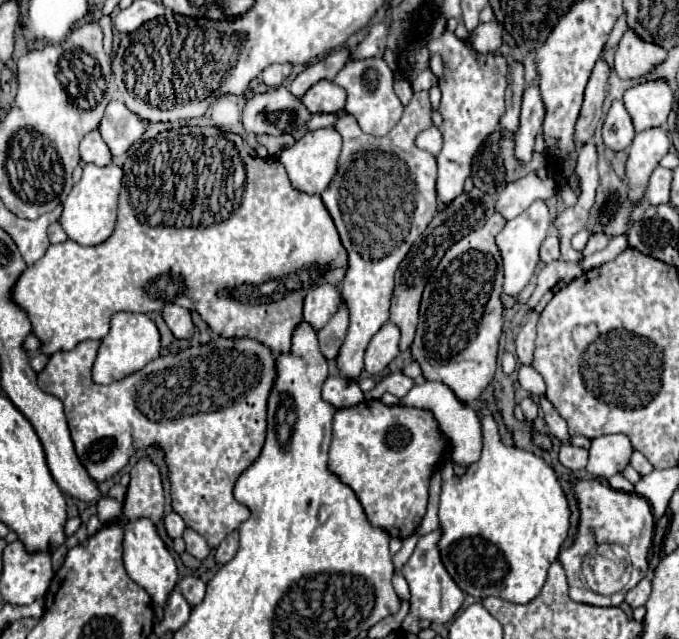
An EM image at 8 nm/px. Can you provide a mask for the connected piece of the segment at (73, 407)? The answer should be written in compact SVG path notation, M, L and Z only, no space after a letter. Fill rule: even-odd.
M215 338L211 340L211 344L213 346L193 346L181 350L177 356L159 356L149 362L141 372L109 386L101 386L95 384L91 378L89 356L83 356L83 348L99 348L99 340L85 340L71 352L53 354L45 370L39 372L37 382L43 392L57 396L63 402L77 456L95 482L103 482L115 476L137 450L159 442L167 454L167 464L171 470L169 480L173 510L185 520L189 528L193 528L207 540L209 548L217 548L227 534L237 530L239 524L249 518L247 506L239 504L233 498L233 486L239 474L259 456L263 448L267 426L267 396L275 378L275 360L267 346L249 338Z

